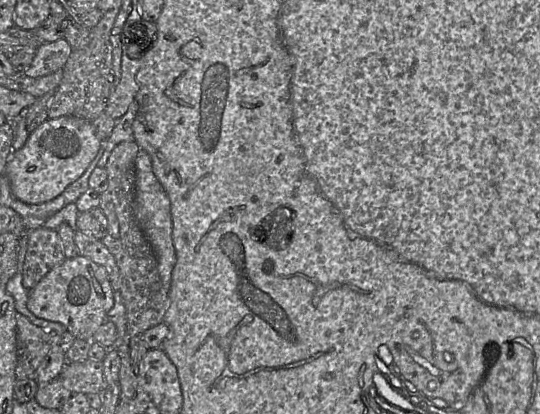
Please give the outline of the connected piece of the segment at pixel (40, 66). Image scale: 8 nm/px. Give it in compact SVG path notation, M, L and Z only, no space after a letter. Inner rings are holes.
M63 37L56 41L43 43L36 49L32 63L23 74L36 78L54 73L64 67L71 52L70 44Z

